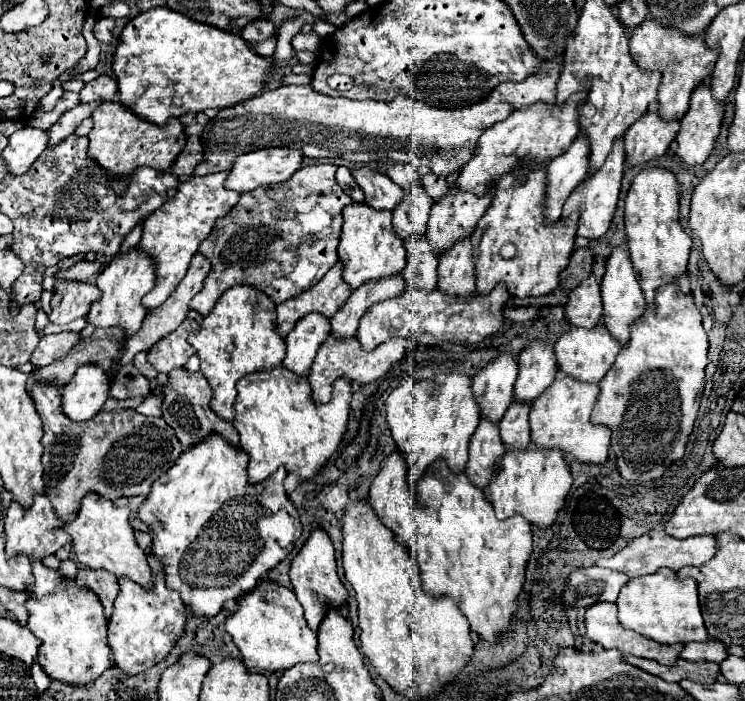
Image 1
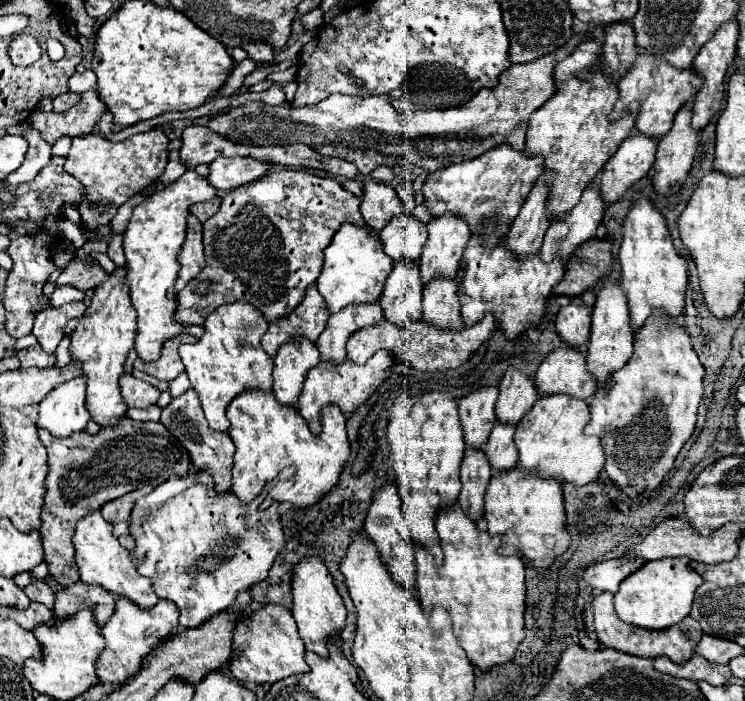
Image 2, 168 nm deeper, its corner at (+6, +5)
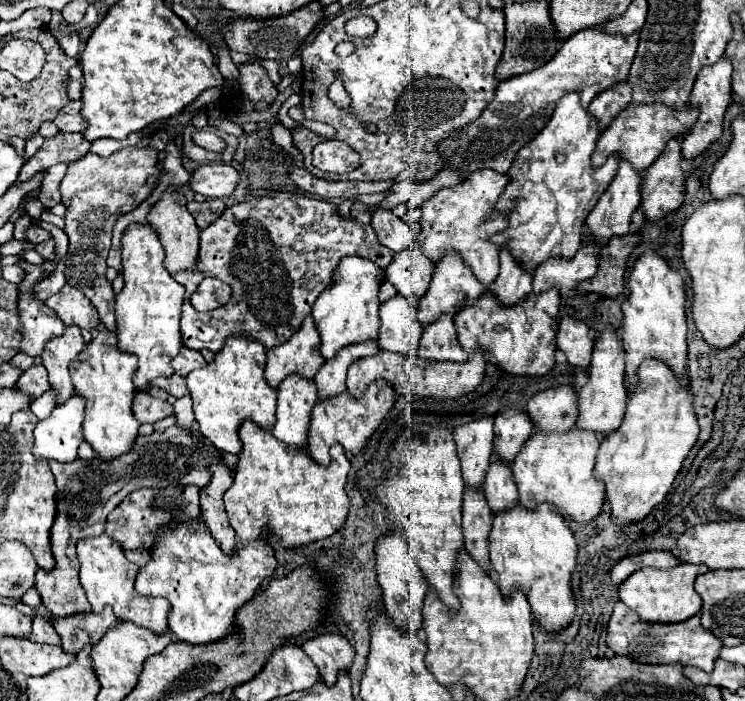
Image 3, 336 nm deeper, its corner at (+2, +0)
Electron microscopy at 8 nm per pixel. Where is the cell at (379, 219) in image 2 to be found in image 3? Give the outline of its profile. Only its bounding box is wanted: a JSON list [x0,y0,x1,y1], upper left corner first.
[370,206,414,252]

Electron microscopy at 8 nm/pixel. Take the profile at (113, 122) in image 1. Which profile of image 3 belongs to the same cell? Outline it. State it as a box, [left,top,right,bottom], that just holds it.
[60,148,160,328]

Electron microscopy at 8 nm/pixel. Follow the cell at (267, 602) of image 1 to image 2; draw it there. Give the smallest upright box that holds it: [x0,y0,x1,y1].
[230,605,308,683]

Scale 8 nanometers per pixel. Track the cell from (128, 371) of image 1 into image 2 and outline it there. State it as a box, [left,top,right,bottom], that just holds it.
[120,373,160,409]

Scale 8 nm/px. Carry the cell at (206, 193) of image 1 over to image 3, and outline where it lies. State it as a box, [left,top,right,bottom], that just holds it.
[116,222,184,390]

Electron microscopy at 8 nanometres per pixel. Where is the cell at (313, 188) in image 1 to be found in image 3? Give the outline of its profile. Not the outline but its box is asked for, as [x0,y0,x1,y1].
[174,190,394,352]

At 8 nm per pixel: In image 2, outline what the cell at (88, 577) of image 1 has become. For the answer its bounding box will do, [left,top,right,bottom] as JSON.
[52,581,114,627]

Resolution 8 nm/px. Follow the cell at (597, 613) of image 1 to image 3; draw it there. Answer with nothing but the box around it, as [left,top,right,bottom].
[606,600,722,672]

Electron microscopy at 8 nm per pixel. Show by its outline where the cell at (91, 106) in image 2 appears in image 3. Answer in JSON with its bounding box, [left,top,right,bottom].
[20,132,92,178]

